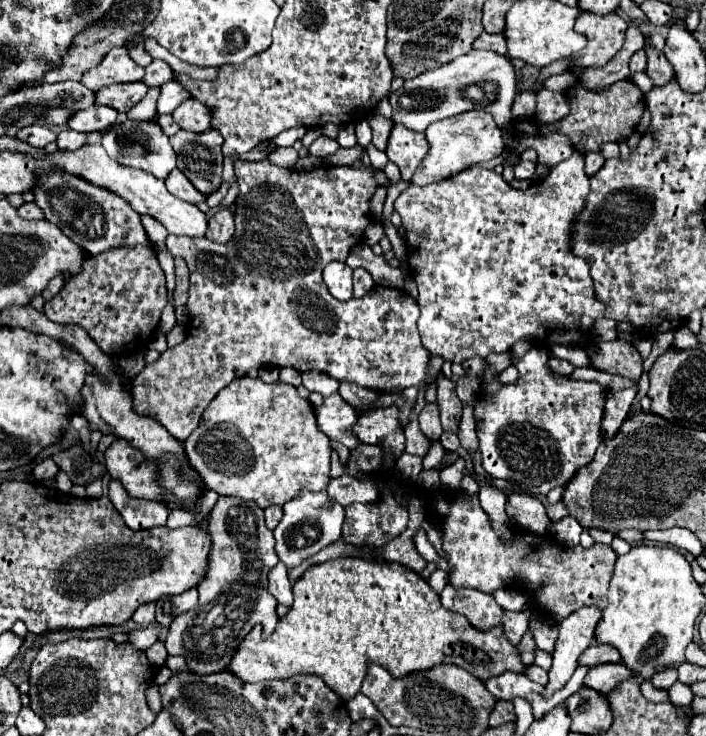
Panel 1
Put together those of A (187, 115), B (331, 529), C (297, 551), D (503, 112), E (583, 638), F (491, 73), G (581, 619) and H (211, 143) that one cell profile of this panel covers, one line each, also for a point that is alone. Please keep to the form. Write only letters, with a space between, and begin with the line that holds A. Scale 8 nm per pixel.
A
B C
D F
E G
H

